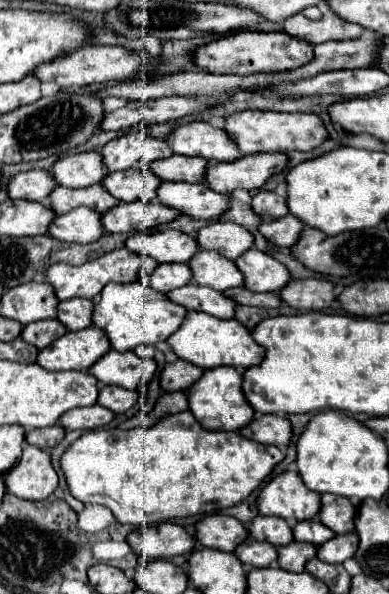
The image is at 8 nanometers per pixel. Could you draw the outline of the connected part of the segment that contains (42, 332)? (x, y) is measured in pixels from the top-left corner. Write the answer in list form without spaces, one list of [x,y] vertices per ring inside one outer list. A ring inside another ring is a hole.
[[[38,320],[38,322],[32,322],[32,324],[24,326],[20,336],[28,344],[34,344],[36,348],[42,350],[64,334],[66,334],[66,326],[62,326],[62,322],[58,322],[58,320]]]

